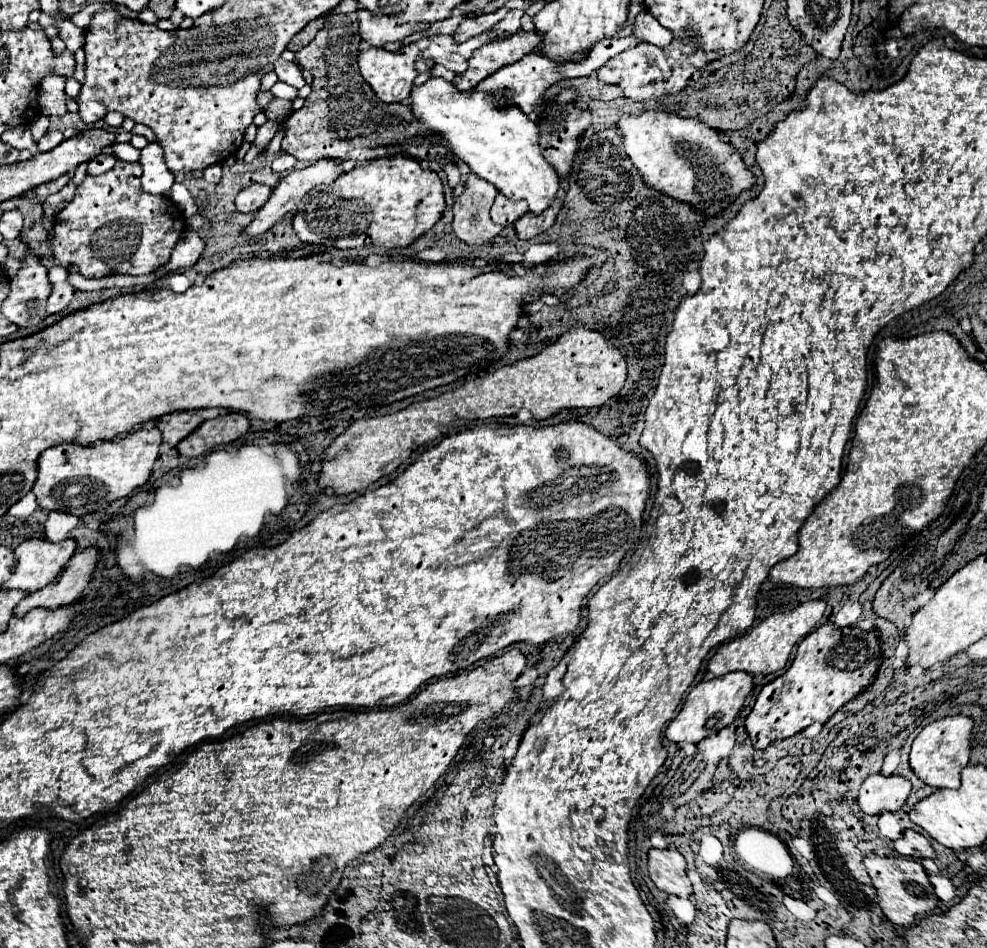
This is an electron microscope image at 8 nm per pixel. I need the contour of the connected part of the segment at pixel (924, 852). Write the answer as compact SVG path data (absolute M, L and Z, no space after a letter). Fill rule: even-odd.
M904 830L904 836L900 840L894 840L894 848L896 848L898 854L910 856L910 858L916 858L916 860L936 856L932 844L916 830Z

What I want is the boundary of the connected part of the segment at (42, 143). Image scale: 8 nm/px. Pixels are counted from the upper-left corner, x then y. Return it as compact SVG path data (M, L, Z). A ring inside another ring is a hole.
M50 130L50 132L46 132L46 134L38 140L38 150L40 150L40 152L46 152L46 150L50 150L50 148L56 148L62 140L64 140L64 136L62 136L60 130Z

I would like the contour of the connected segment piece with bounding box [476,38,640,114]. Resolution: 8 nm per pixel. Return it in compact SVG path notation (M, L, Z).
M604 38L602 42L598 42L594 46L594 50L578 64L556 64L552 62L550 58L544 58L544 56L538 56L538 54L526 54L524 58L520 58L518 62L514 64L508 64L508 66L502 66L500 70L496 70L494 74L490 74L488 78L484 78L476 90L484 90L484 92L496 92L500 98L498 102L502 104L514 104L518 106L524 114L530 114L534 110L534 106L538 106L542 102L542 96L544 96L544 90L552 84L556 84L558 80L562 78L576 78L576 76L590 76L592 72L596 72L606 60L610 60L612 56L624 52L626 48L630 46L636 46L640 40L638 38Z

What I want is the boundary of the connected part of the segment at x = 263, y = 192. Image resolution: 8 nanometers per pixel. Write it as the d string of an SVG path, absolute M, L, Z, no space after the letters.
M252 184L242 188L236 196L236 210L238 212L256 212L272 194L272 188L266 184Z

